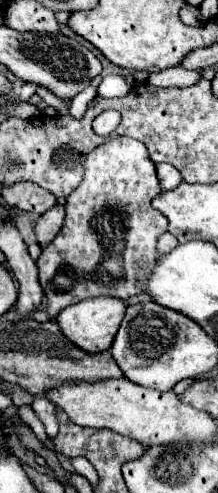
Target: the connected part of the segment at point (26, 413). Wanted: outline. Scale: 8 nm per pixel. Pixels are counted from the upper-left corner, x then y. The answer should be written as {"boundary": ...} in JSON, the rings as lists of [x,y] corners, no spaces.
{"boundary":[[[22,406],[22,408],[18,410],[18,416],[22,418],[22,422],[26,422],[26,424],[34,430],[34,434],[36,434],[42,442],[46,442],[46,430],[44,430],[44,424],[40,422],[40,418],[34,414],[34,410],[32,410],[30,406]]]}

